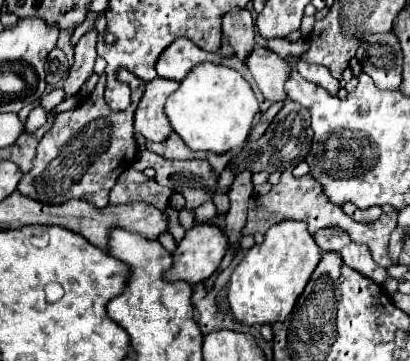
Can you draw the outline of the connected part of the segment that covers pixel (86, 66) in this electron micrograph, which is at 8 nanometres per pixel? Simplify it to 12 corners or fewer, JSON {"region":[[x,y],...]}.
{"region":[[97,29],[75,45],[75,61],[63,85],[67,97],[93,75]]}

